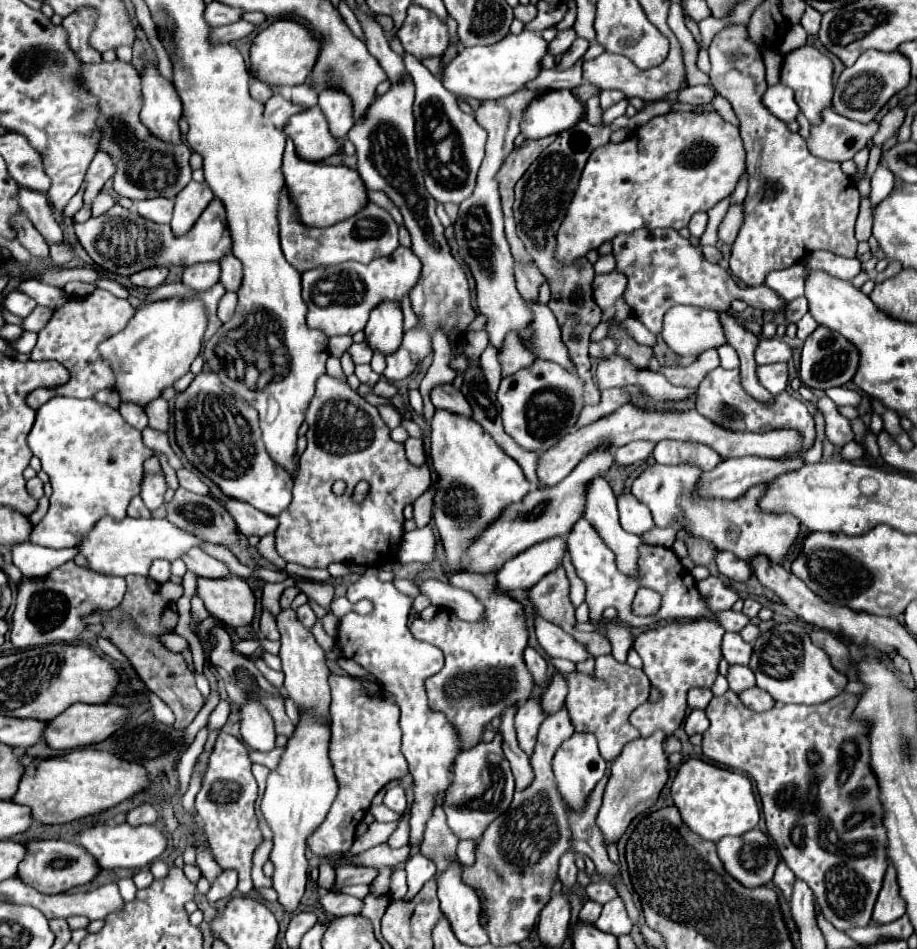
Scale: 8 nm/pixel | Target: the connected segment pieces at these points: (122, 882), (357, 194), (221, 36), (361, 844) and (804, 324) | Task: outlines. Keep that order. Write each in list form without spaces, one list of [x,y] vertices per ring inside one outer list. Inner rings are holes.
[[[124,878],[117,881],[119,892],[125,902],[135,899],[137,888],[131,878]]]
[[[290,139],[286,141],[282,175],[286,181],[284,185],[288,189],[290,201],[296,209],[296,217],[306,227],[330,227],[330,225],[358,213],[368,201],[366,199],[366,187],[354,169],[344,167],[344,165],[336,167],[336,165],[320,165],[320,163],[302,161],[296,155]]]
[[[238,21],[238,23],[232,23],[232,25],[216,27],[216,29],[212,31],[212,37],[214,37],[216,41],[226,41],[226,43],[230,43],[230,41],[248,37],[252,31],[254,31],[254,25],[252,25],[252,23]]]
[[[372,823],[368,833],[354,841],[350,853],[362,853],[362,851],[366,851],[378,843],[386,843],[388,837],[396,831],[396,827],[398,827],[398,823]]]
[[[806,313],[796,325],[798,325],[798,339],[802,339],[802,341],[818,327],[818,323],[814,321],[814,317],[810,313]]]

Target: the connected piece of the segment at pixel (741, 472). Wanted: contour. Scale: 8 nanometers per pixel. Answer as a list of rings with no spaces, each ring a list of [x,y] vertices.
[[[740,457],[740,459],[724,459],[718,467],[704,473],[698,483],[698,493],[702,497],[716,497],[716,499],[736,499],[748,491],[748,487],[758,483],[770,483],[778,475],[788,471],[798,471],[804,465],[804,459],[764,459],[764,457]]]

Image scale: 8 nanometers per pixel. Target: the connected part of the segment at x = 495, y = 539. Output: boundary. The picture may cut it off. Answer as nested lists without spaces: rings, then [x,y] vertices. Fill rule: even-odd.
[[[600,445],[594,451],[590,451],[576,467],[574,471],[560,481],[558,485],[550,487],[550,489],[536,489],[532,493],[528,493],[520,503],[510,505],[498,519],[496,523],[492,523],[478,539],[474,545],[470,545],[470,549],[464,555],[462,565],[466,567],[466,571],[478,571],[478,573],[488,573],[494,569],[500,569],[510,557],[518,555],[520,551],[532,547],[534,543],[540,543],[544,539],[550,537],[566,537],[572,529],[572,525],[584,517],[584,509],[586,509],[586,489],[588,483],[598,477],[604,475],[610,465],[614,463],[614,455],[612,455],[612,447],[610,445]]]

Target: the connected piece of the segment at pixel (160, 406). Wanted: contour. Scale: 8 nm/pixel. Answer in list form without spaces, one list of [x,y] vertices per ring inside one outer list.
[[[160,397],[156,401],[152,401],[148,407],[146,407],[146,415],[150,419],[150,427],[154,431],[160,431],[160,433],[168,433],[168,427],[170,427],[170,407],[168,403]]]

